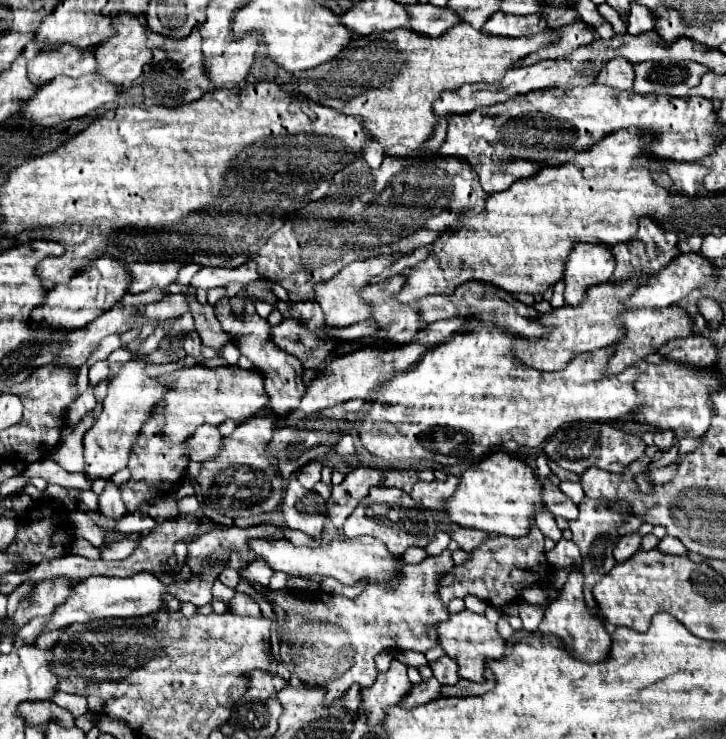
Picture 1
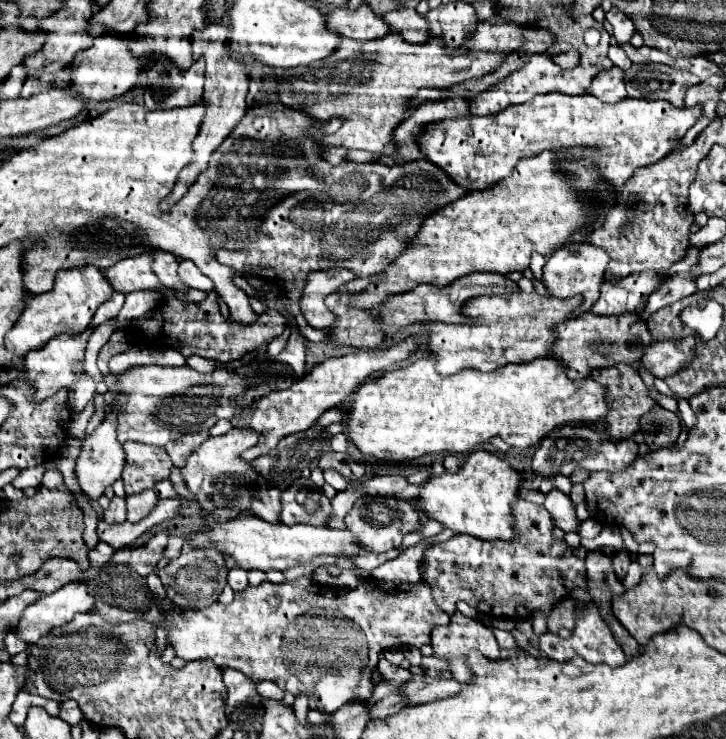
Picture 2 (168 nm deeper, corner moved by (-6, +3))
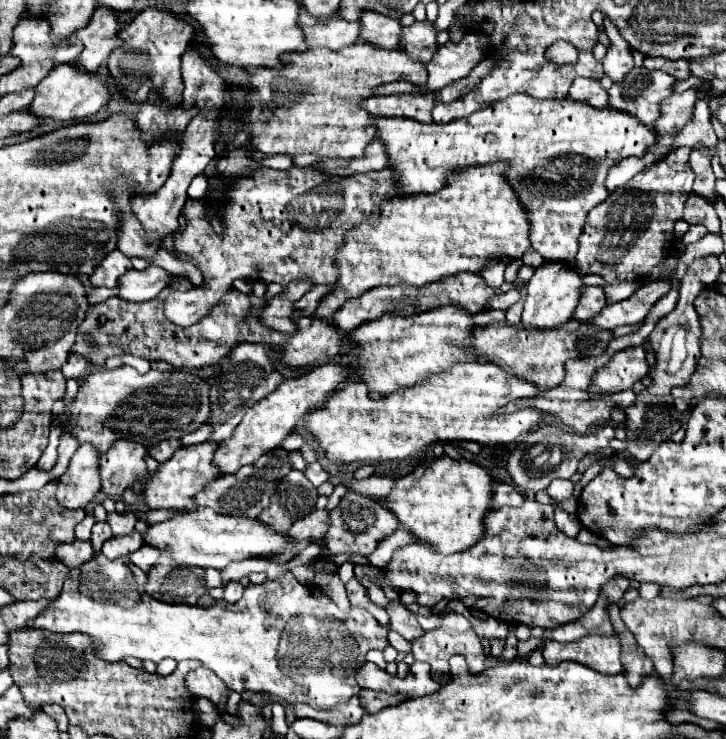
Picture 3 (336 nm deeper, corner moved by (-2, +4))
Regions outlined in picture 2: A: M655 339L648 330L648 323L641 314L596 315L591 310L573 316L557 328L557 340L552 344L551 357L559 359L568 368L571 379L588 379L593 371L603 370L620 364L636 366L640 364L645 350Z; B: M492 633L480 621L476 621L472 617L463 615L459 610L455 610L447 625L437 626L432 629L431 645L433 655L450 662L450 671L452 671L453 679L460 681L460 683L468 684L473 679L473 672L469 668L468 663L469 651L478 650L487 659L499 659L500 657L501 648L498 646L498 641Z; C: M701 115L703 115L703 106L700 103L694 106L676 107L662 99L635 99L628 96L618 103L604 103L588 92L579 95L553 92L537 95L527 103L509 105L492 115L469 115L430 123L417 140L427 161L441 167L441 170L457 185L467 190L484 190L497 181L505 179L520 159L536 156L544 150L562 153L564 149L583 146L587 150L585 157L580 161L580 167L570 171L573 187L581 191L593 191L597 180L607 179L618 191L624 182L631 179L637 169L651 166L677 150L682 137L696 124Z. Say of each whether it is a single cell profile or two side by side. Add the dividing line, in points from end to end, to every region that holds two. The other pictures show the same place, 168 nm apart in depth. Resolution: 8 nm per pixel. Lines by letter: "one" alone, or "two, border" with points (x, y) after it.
A: one
B: one
C: one

